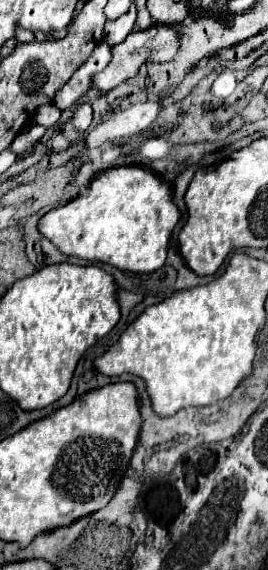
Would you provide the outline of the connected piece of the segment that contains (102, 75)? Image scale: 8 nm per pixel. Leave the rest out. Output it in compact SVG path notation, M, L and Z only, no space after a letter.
M155 25L151 29L145 29L145 31L133 31L131 35L127 35L127 39L119 45L113 45L111 47L111 61L109 65L95 73L93 75L93 81L91 81L91 87L95 87L97 91L109 91L113 87L117 87L119 83L131 79L137 75L139 67L145 63L145 61L159 61L159 63L165 63L169 59L173 59L173 55L177 53L177 33L175 33L175 27L173 25Z

